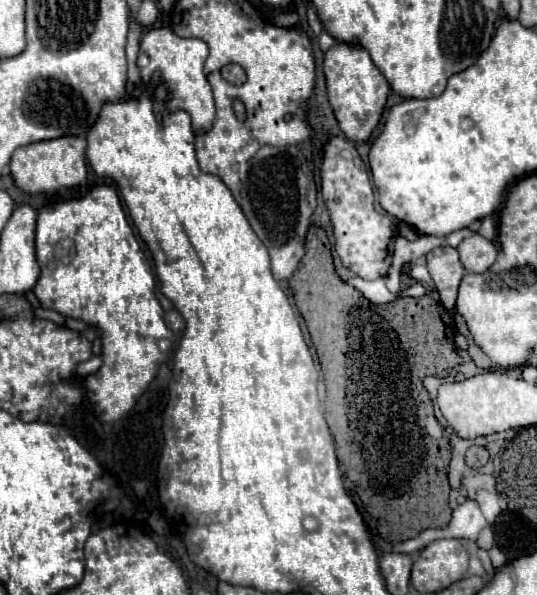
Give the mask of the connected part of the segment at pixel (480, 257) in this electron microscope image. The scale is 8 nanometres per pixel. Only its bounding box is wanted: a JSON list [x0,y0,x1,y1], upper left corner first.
[458,234,498,272]

